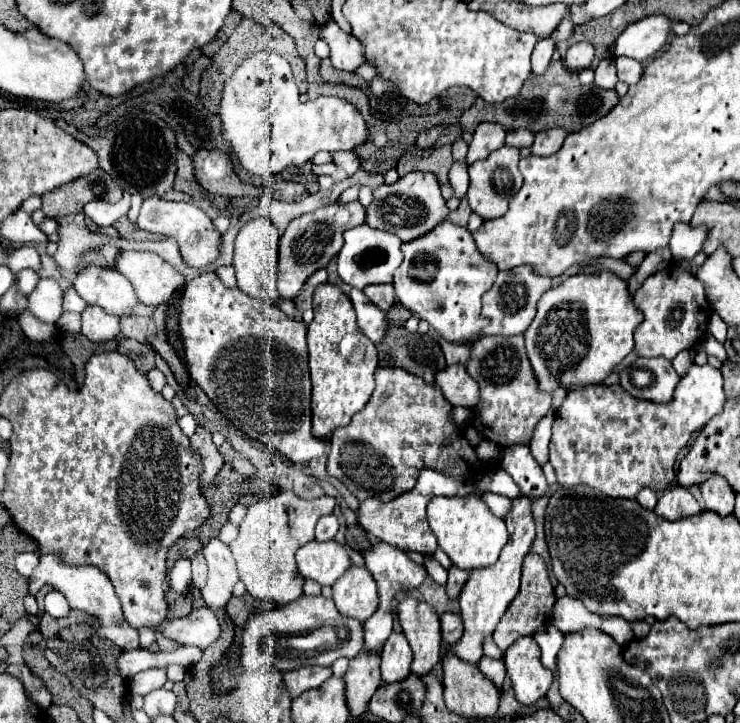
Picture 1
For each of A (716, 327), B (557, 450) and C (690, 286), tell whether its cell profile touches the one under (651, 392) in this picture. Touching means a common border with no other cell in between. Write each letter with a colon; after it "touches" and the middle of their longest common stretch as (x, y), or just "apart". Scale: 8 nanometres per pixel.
A: apart
B: touches (650, 400)
C: touches (656, 357)

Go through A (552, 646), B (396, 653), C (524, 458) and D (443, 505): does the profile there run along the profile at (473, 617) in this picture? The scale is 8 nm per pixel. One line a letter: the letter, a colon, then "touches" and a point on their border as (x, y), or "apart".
A: apart
B: apart
C: touches (526, 495)
D: touches (499, 552)

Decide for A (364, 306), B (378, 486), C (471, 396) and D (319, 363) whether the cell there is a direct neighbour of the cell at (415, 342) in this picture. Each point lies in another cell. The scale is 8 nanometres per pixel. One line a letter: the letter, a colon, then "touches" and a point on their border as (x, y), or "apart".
A: touches (384, 335)
B: touches (408, 373)
C: touches (436, 373)
D: touches (377, 355)

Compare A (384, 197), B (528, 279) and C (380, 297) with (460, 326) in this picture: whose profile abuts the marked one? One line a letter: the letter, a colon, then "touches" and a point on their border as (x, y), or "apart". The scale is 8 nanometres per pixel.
A: touches (427, 232)
B: touches (482, 303)
C: touches (394, 291)

